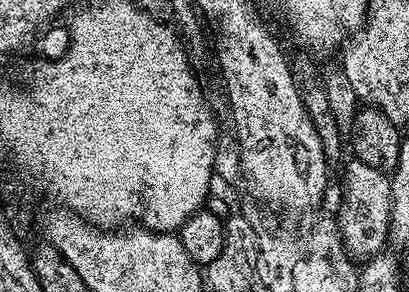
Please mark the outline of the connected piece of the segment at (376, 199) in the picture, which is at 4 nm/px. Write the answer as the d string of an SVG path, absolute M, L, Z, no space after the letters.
M355 158L349 159L344 168L344 181L340 184L340 209L334 212L336 227L349 256L356 262L367 262L385 251L384 244L389 243L388 226L390 224L390 206L392 205L392 181L389 173L379 172L366 166L366 162Z

